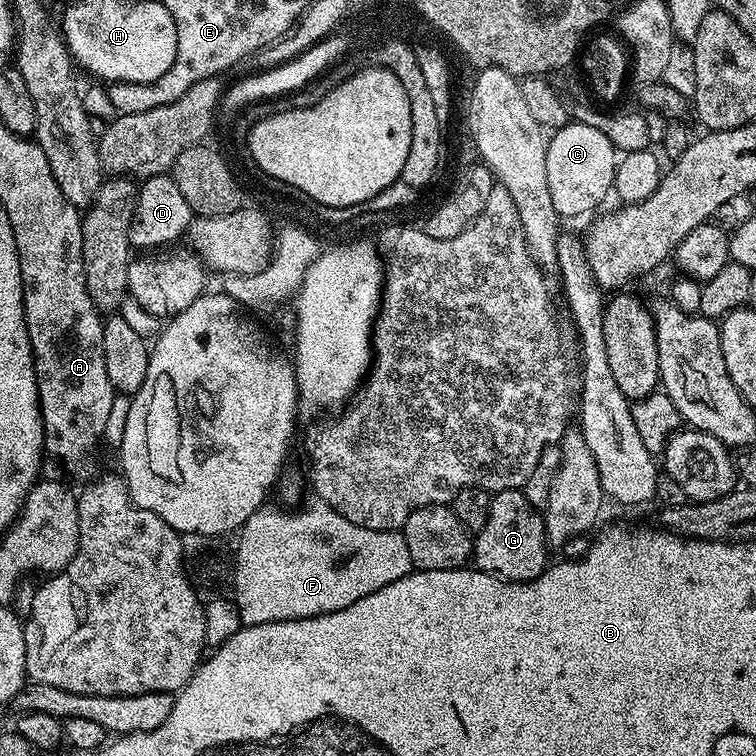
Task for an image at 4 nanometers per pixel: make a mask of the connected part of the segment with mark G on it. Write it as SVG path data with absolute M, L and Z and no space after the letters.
M507 488L504 492L497 492L492 496L490 514L486 518L486 526L474 536L474 564L479 571L496 576L499 580L507 580L514 584L525 584L527 580L536 580L544 569L549 567L548 552L550 545L544 529L544 517L524 497L523 491Z

